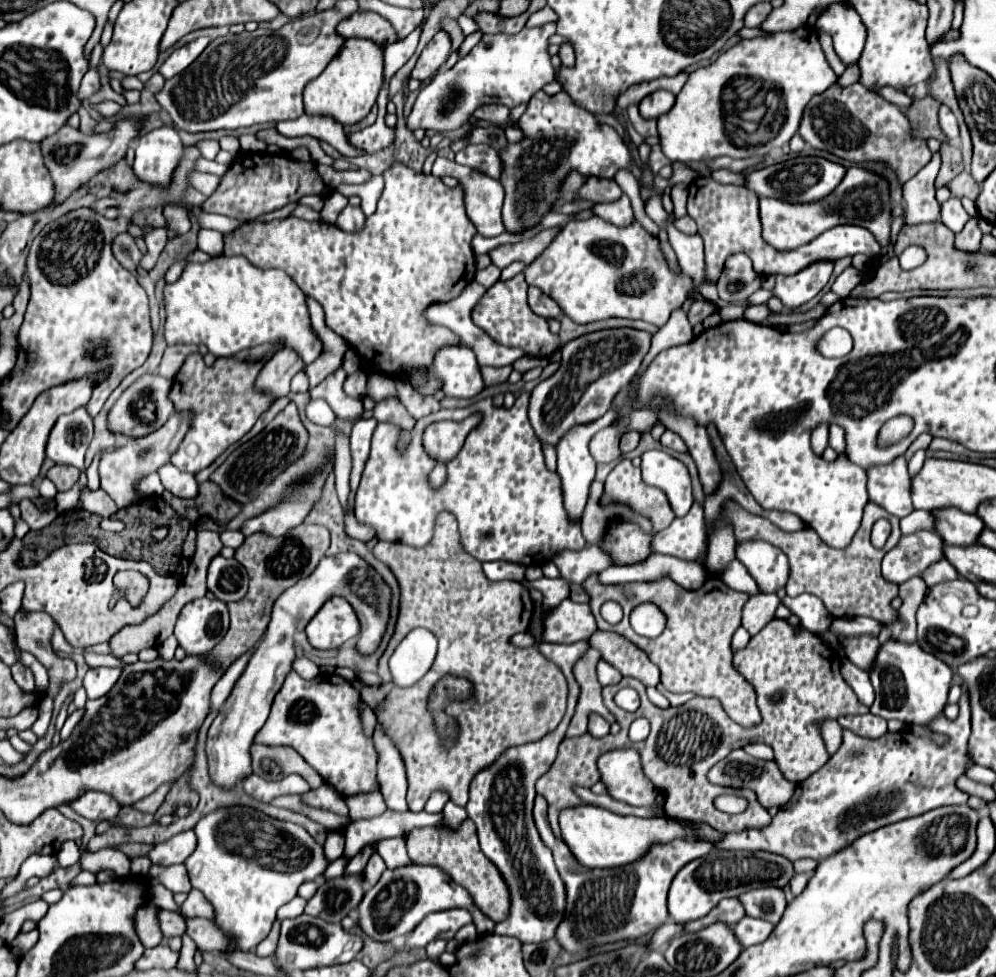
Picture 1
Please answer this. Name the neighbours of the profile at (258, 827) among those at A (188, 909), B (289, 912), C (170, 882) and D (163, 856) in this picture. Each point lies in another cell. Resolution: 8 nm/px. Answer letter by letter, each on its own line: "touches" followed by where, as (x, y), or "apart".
A: touches (206, 900)
B: touches (284, 904)
C: touches (188, 875)
D: touches (196, 845)

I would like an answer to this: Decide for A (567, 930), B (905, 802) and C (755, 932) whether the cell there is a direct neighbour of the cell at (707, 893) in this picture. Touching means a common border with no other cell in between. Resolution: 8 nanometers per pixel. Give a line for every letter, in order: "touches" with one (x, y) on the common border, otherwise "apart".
A: touches (674, 877)
B: touches (756, 851)
C: apart

